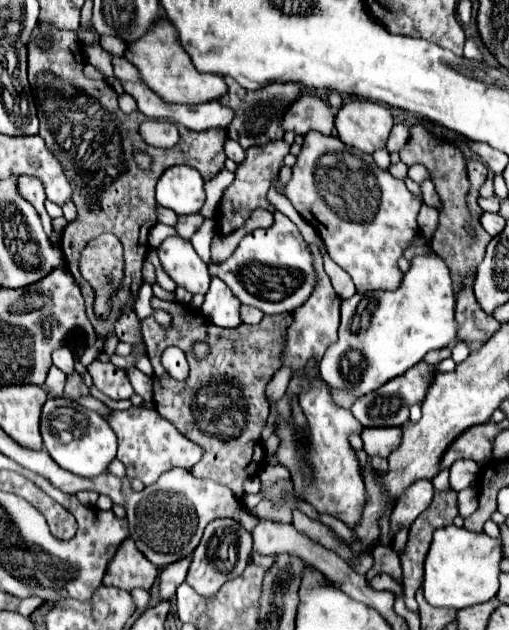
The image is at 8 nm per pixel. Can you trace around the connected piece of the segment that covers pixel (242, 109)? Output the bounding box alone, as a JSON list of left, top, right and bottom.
[220,78,300,150]

